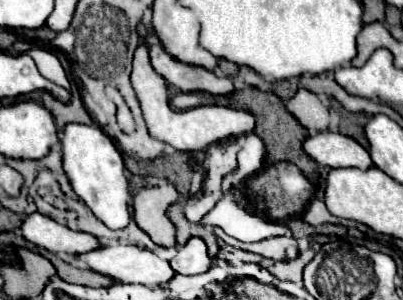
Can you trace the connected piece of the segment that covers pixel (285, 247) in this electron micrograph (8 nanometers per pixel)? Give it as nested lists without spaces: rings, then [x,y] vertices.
[[[215,228],[215,236],[221,238],[225,244],[233,246],[233,248],[241,248],[241,250],[249,250],[255,254],[261,254],[265,258],[273,258],[273,260],[293,260],[299,256],[297,250],[297,242],[291,236],[281,236],[281,238],[269,238],[269,240],[261,240],[261,242],[239,242],[231,236],[227,236],[221,228]]]

